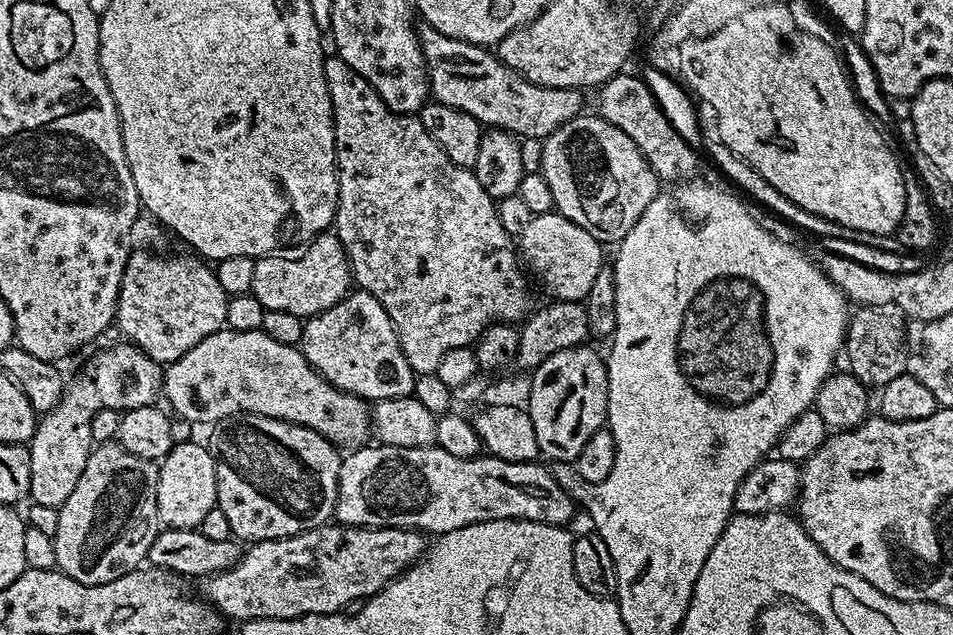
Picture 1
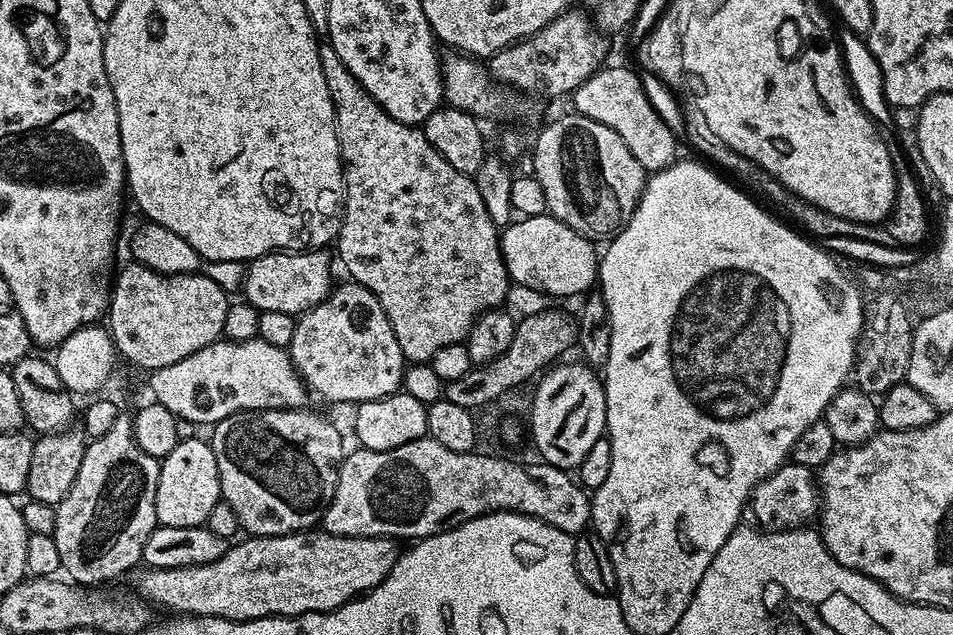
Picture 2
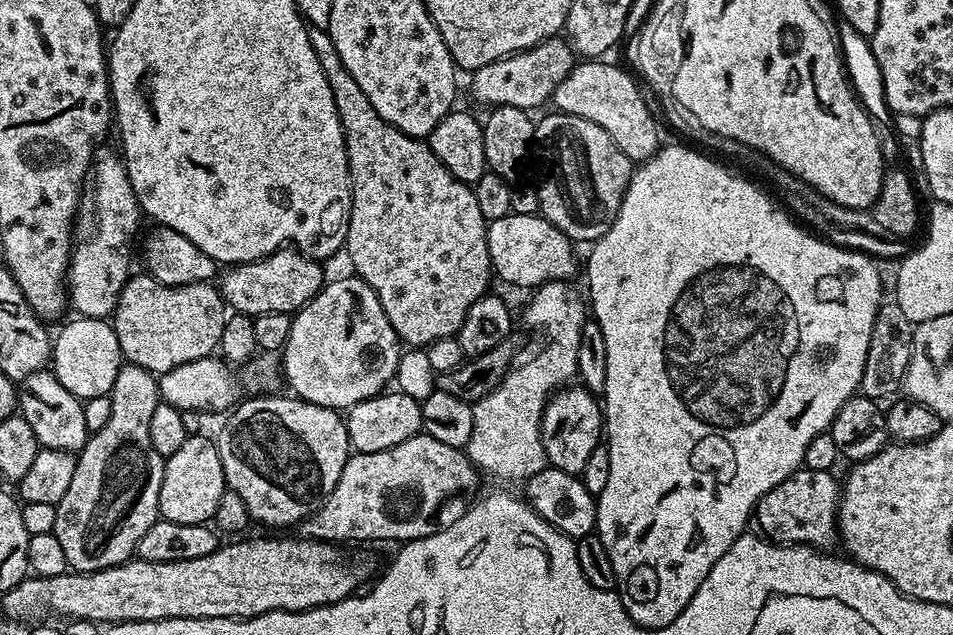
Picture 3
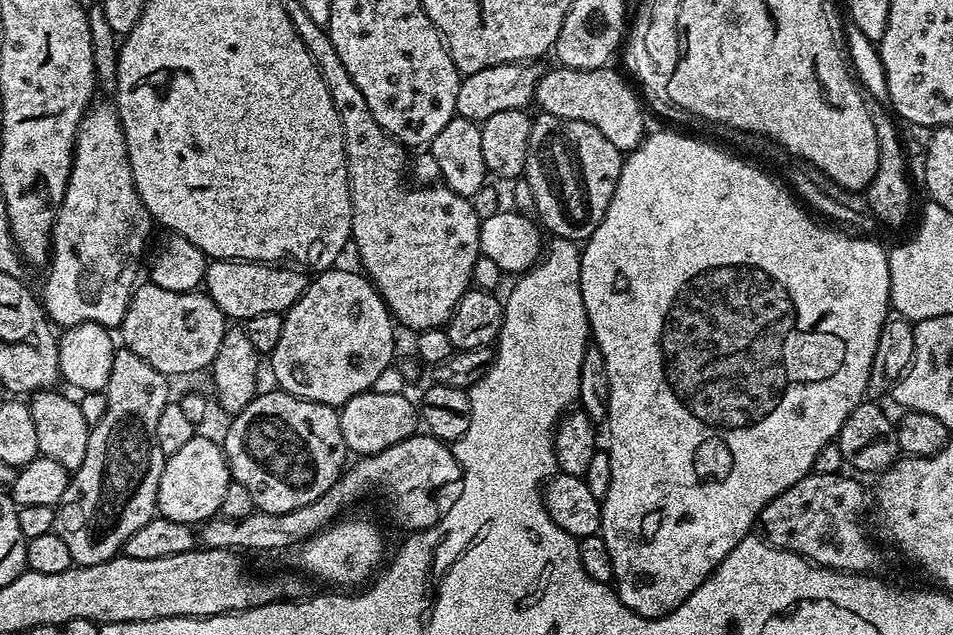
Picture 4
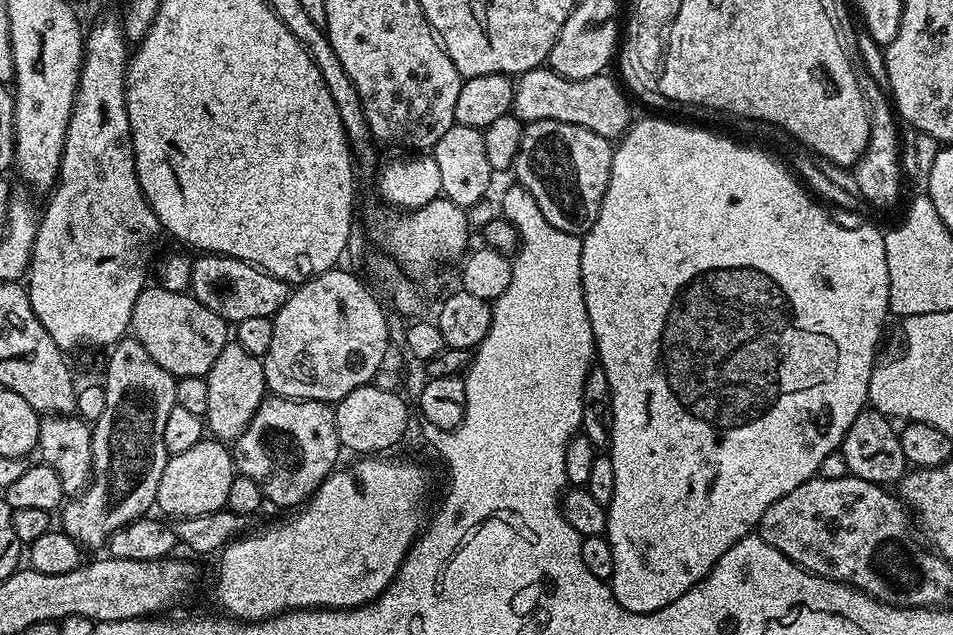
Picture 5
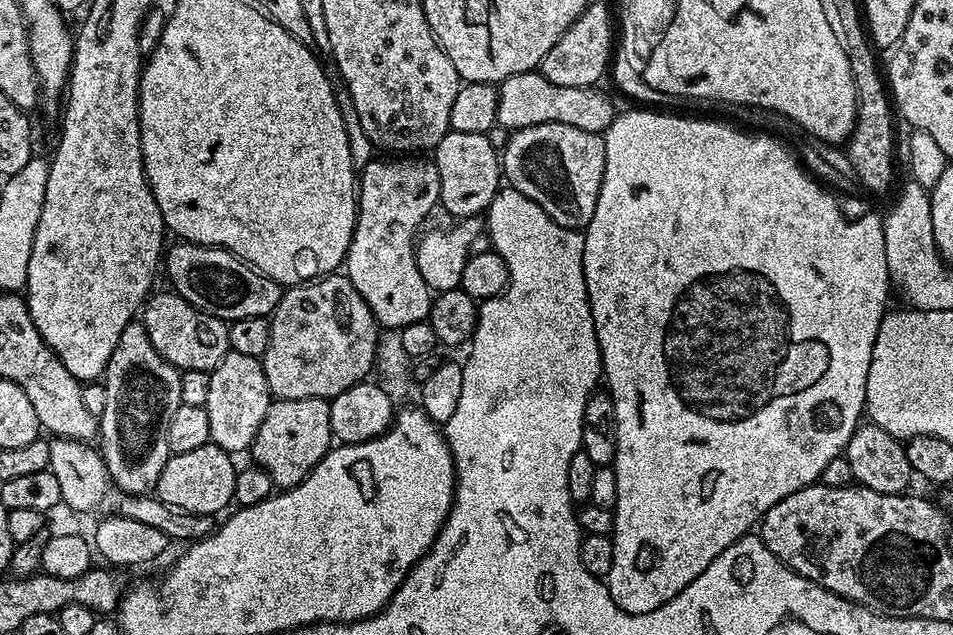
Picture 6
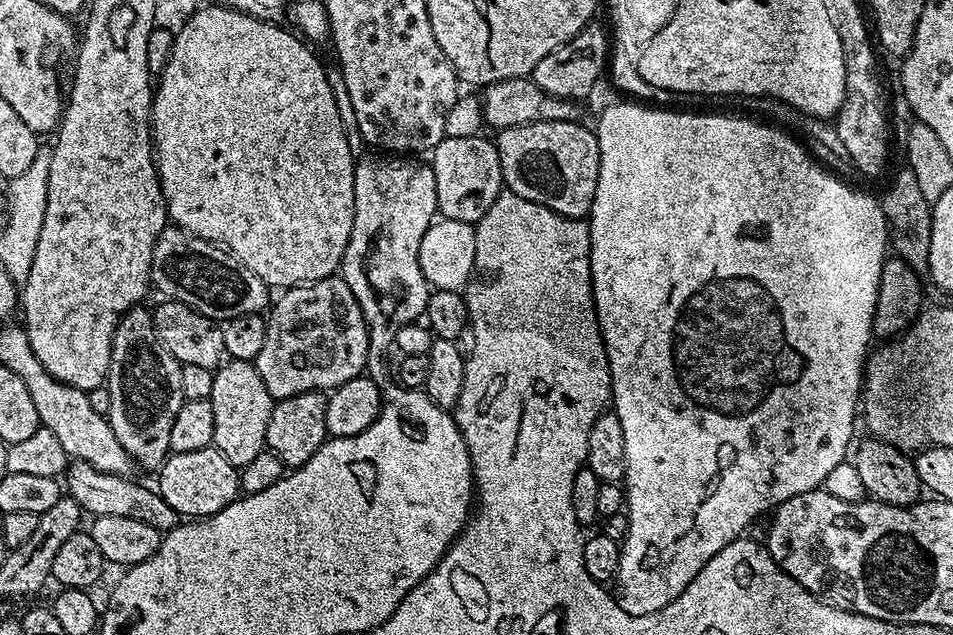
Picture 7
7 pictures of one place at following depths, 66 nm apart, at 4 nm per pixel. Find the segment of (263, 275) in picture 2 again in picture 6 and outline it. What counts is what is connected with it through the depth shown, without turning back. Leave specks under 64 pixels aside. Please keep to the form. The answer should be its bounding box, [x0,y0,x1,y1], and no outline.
[162,242,282,322]

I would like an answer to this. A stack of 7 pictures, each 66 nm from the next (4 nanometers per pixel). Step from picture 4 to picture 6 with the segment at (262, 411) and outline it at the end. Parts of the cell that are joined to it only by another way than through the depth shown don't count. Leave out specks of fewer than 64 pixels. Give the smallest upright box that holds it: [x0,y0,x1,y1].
[250,397,333,490]

